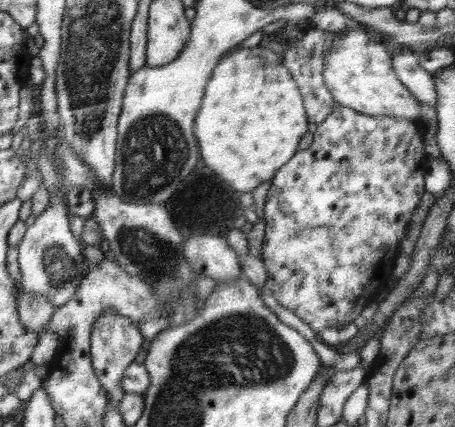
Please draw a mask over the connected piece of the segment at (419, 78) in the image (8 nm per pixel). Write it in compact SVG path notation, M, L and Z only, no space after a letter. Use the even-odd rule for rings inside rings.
M396 54L392 69L400 82L426 106L437 106L437 90L433 76L419 66L416 54Z

